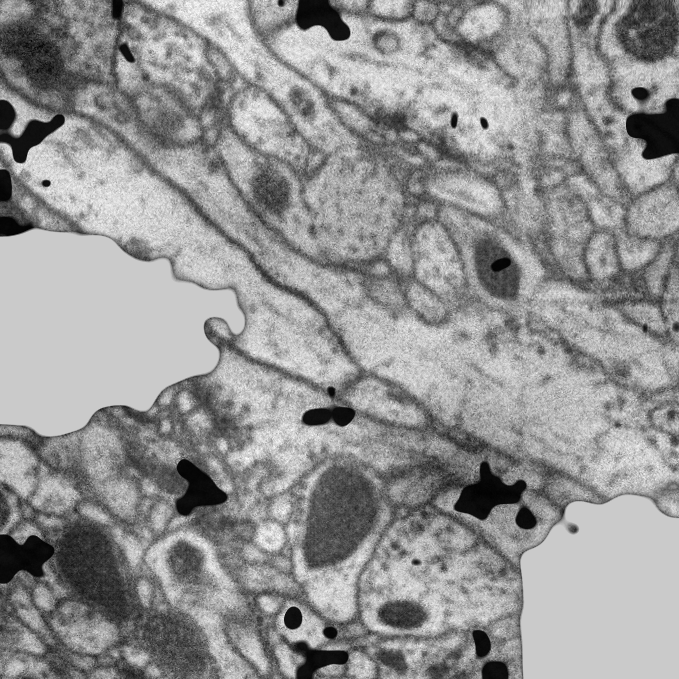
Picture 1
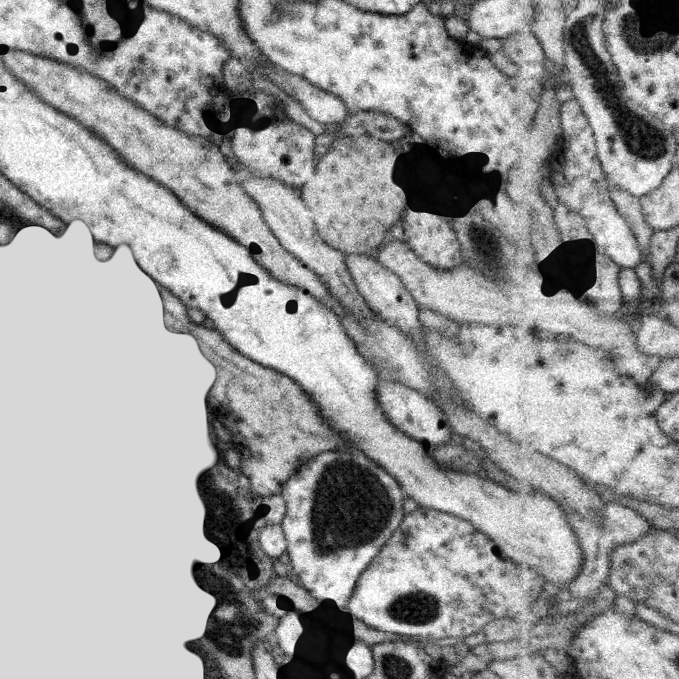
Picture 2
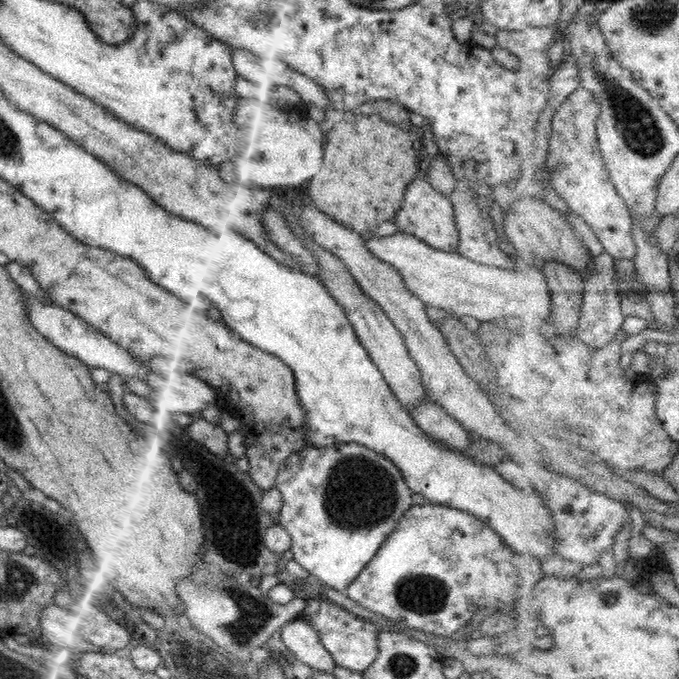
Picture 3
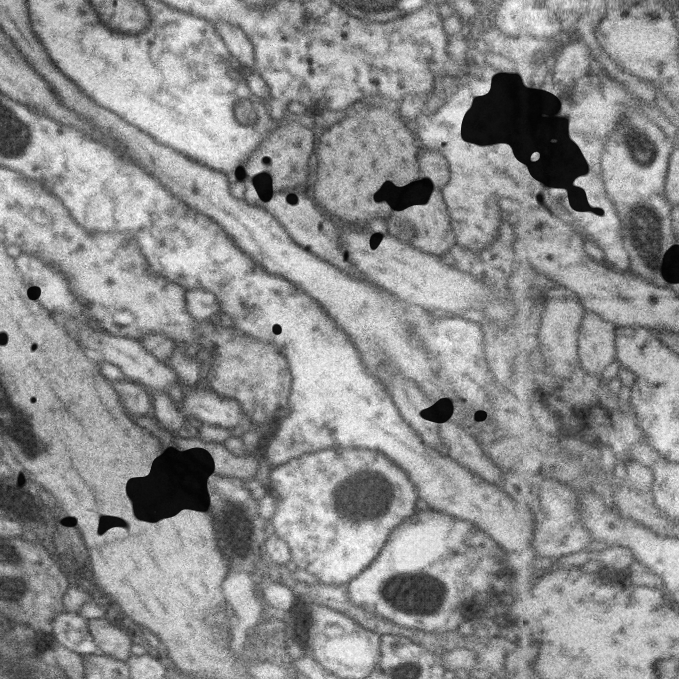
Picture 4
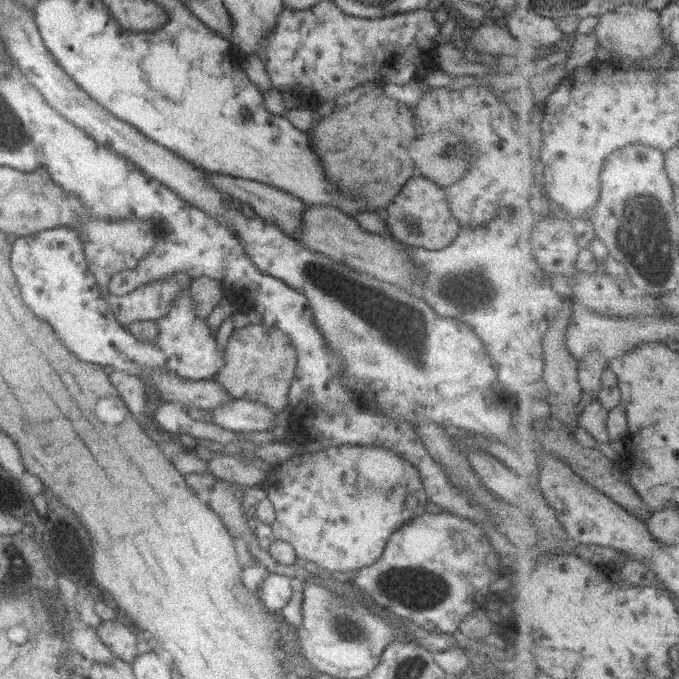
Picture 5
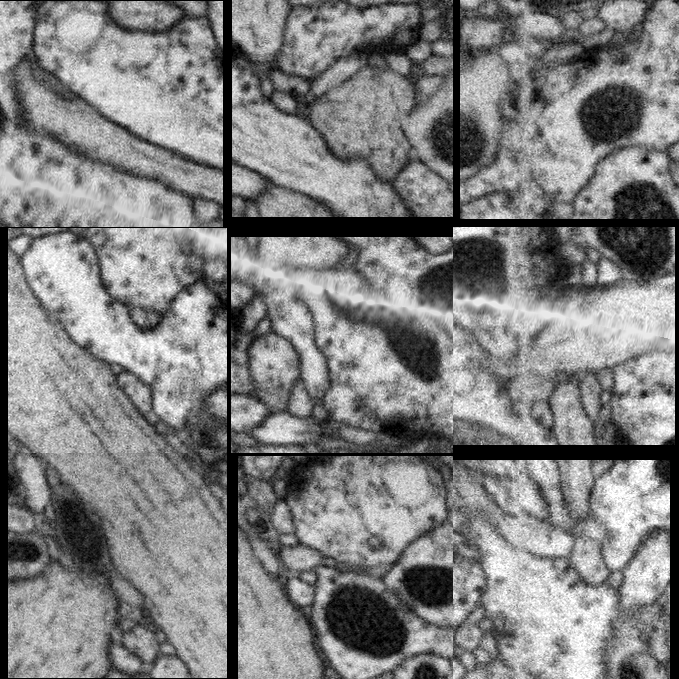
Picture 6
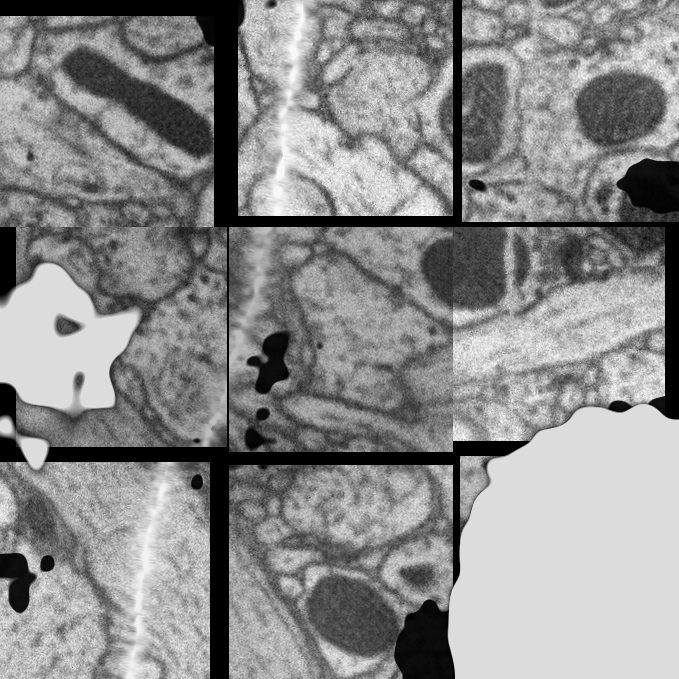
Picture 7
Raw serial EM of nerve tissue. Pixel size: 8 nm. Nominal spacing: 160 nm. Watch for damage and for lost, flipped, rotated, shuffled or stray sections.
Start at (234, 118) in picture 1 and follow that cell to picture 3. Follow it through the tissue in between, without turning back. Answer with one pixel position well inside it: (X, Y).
(278, 149)

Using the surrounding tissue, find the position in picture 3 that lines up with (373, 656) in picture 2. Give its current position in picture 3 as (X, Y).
(376, 649)

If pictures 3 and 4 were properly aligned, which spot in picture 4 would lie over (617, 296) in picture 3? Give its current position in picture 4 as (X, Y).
(614, 303)

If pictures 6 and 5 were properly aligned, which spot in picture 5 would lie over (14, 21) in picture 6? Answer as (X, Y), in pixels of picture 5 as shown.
(23, 21)

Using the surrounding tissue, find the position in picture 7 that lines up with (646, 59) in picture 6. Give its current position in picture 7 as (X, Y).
(656, 54)

